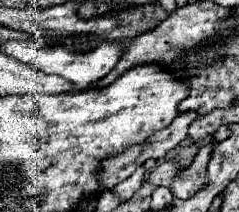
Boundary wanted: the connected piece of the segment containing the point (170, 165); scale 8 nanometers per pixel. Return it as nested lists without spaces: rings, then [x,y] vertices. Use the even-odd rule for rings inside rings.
[[[161,162],[145,180],[155,186],[171,186],[171,182],[177,174],[179,174],[179,168],[175,162]]]

